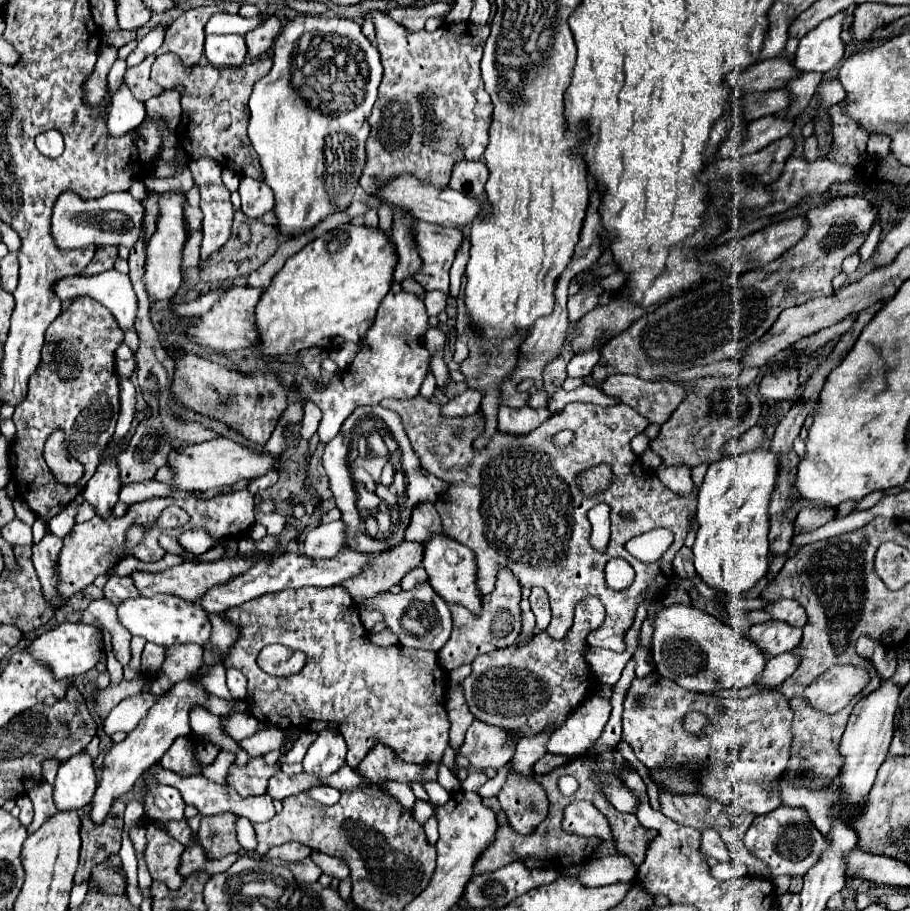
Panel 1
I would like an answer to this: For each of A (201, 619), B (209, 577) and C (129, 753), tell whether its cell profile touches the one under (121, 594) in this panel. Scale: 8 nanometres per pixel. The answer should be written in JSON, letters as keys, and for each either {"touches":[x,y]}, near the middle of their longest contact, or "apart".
{"A":{"touches":[127,599]},"B":{"touches":[134,586]},"C":"apart"}

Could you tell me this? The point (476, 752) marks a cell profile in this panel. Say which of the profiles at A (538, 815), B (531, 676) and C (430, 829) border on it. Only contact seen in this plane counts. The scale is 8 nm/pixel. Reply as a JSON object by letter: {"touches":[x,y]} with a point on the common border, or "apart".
{"A":{"touches":[512,753]},"B":{"touches":[488,723]},"C":"apart"}

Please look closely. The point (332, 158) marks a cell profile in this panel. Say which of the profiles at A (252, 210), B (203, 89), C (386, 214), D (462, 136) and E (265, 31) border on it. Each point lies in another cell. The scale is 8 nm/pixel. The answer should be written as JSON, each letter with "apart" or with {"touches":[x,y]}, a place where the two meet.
{"A":{"touches":[272,192]},"B":{"touches":[248,119]},"C":"apart","D":{"touches":[370,113]},"E":{"touches":[274,39]}}

